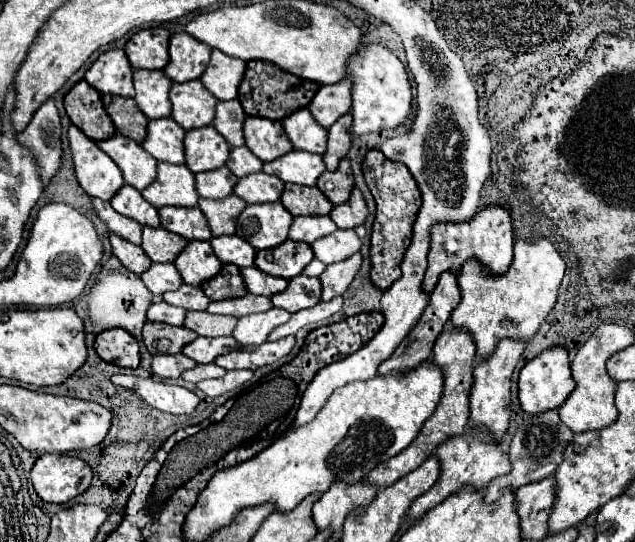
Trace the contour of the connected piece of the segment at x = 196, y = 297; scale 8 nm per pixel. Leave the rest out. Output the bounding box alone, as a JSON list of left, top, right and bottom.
[163,285,211,311]

